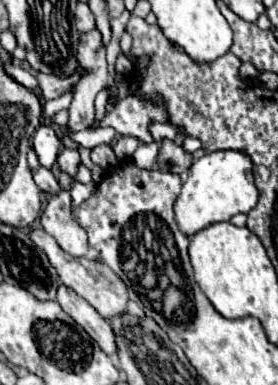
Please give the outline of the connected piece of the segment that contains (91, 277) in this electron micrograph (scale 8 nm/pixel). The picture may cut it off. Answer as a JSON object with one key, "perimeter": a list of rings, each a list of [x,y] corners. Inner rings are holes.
{"perimeter":[[[32,228],[30,230],[30,240],[48,256],[50,264],[56,268],[60,280],[72,288],[78,296],[82,296],[84,300],[88,300],[100,316],[104,318],[112,318],[112,316],[118,316],[120,312],[126,312],[126,304],[128,304],[128,294],[126,294],[126,286],[124,282],[104,264],[104,262],[98,262],[98,260],[88,260],[88,258],[72,258],[68,256],[58,244],[56,240],[46,234],[42,228]]]}

